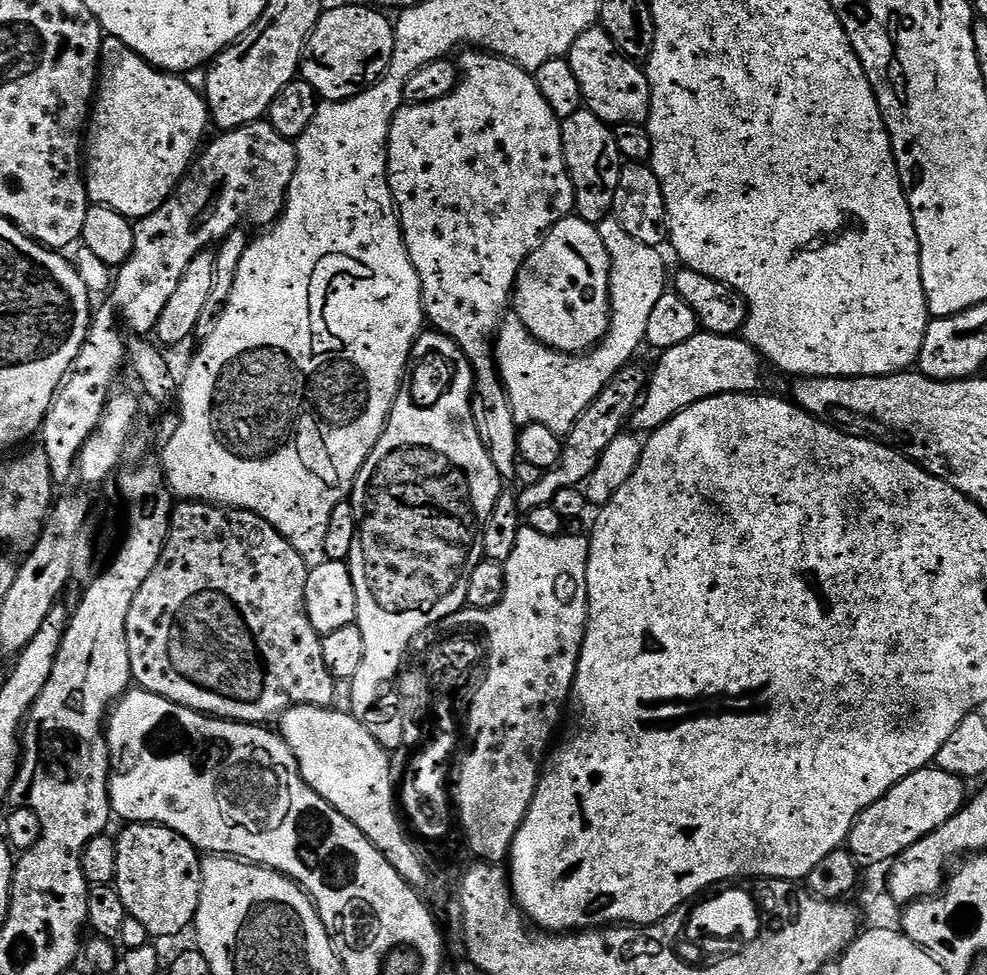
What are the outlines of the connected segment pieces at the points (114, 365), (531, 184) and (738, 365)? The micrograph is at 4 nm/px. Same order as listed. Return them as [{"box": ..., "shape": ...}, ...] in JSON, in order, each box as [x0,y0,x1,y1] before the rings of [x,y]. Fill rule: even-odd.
[{"box":[42,122,296,485],"shape":[[[267,122],[247,124],[235,128],[233,132],[217,135],[212,145],[205,147],[197,155],[193,165],[188,169],[183,180],[176,186],[172,197],[165,202],[154,214],[144,216],[134,224],[134,250],[127,262],[119,265],[110,289],[112,308],[95,309],[92,325],[88,328],[88,337],[74,360],[74,366],[68,372],[64,383],[56,391],[52,399],[52,408],[46,414],[42,429],[42,447],[50,458],[52,479],[57,485],[64,484],[78,468],[80,451],[84,444],[92,439],[100,420],[104,417],[110,397],[113,395],[112,383],[120,376],[120,371],[126,368],[126,336],[120,333],[116,325],[116,312],[133,328],[136,334],[155,333],[156,324],[162,318],[162,310],[166,310],[166,302],[170,302],[174,290],[178,290],[178,282],[186,274],[186,266],[194,262],[199,252],[209,251],[219,245],[235,228],[245,223],[249,216],[256,224],[271,226],[280,219],[284,210],[286,193],[290,182],[296,173],[296,145],[287,140],[274,126]]]},{"box":[388,50,576,482],"shape":[[[483,50],[465,52],[468,53],[462,58],[459,57],[458,60],[458,67],[462,73],[460,82],[449,96],[438,102],[401,107],[392,119],[388,135],[388,185],[393,198],[396,199],[400,229],[404,231],[404,245],[410,254],[410,262],[414,266],[414,270],[418,270],[420,289],[424,295],[424,315],[427,323],[432,323],[429,325],[435,331],[449,336],[463,350],[466,358],[472,362],[474,388],[479,396],[472,401],[472,414],[476,417],[476,428],[484,443],[488,445],[488,453],[498,470],[498,474],[505,481],[512,482],[516,480],[516,465],[520,460],[520,434],[518,424],[512,421],[514,409],[508,400],[508,393],[504,391],[496,361],[493,359],[494,337],[509,311],[516,279],[525,258],[542,243],[544,236],[555,224],[562,222],[567,216],[573,215],[576,207],[576,191],[572,185],[562,150],[562,130],[560,129],[562,121],[554,114],[554,110],[550,110],[550,102],[546,102],[546,98],[542,98],[542,90],[538,90],[535,75],[527,72],[525,68],[519,68],[514,60],[508,60],[505,56],[494,56]]]},{"box":[631,331,766,434],"shape":[[[699,331],[694,334],[694,338],[689,338],[687,342],[682,342],[679,346],[670,346],[659,353],[660,361],[656,364],[656,373],[651,373],[647,389],[640,401],[639,408],[632,414],[631,427],[637,433],[651,434],[660,428],[670,418],[674,418],[682,410],[694,406],[694,402],[702,402],[711,396],[721,396],[727,392],[747,392],[756,394],[761,391],[764,384],[764,368],[766,361],[754,346],[750,346],[748,341],[739,335],[723,336],[713,332]]]}]

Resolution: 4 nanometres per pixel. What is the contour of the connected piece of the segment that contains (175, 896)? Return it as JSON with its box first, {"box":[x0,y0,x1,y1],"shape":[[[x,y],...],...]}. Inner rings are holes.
{"box":[114,824,204,937],"shape":[[[128,824],[115,837],[118,870],[114,886],[126,902],[128,915],[146,926],[149,937],[176,936],[196,919],[204,885],[202,856],[182,834],[161,824]]]}

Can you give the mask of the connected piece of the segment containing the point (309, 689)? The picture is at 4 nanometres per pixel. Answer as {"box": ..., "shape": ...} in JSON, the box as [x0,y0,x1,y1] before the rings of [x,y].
{"box":[126,502,337,725],"shape":[[[219,502],[212,504],[180,504],[172,509],[172,522],[168,525],[168,537],[164,543],[158,564],[142,590],[130,605],[130,615],[126,618],[126,646],[130,646],[130,668],[133,681],[143,691],[166,698],[183,708],[215,716],[217,720],[235,720],[237,724],[271,725],[291,708],[299,704],[309,704],[326,708],[335,705],[337,681],[322,658],[322,637],[310,626],[310,614],[306,614],[306,578],[309,574],[307,562],[290,546],[290,542],[258,514],[244,508],[229,508]]]}

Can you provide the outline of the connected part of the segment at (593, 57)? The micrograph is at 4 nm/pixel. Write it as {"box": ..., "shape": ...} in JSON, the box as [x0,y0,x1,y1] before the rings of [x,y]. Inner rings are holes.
{"box":[566,26,652,126],"shape":[[[597,26],[583,32],[566,59],[570,70],[574,70],[578,78],[578,86],[582,86],[584,103],[589,112],[610,126],[644,124],[647,121],[652,105],[647,71],[637,61],[624,55],[603,28]]]}

